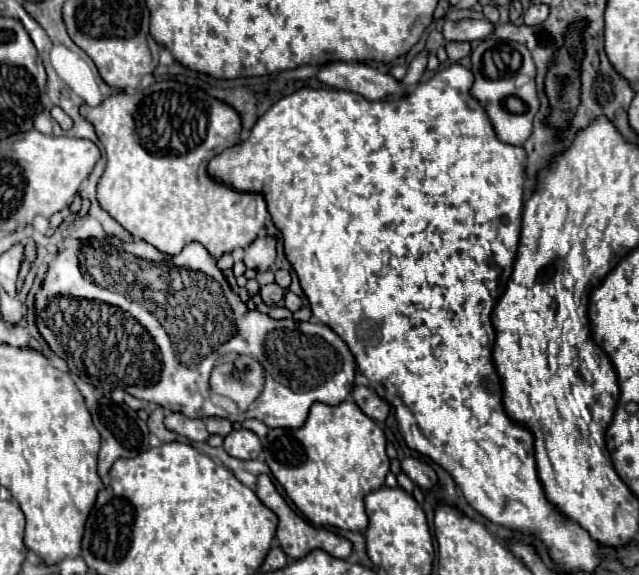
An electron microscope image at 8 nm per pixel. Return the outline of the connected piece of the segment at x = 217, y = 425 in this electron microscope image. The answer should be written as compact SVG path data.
M207 417L207 419L203 419L203 421L205 421L209 433L217 433L217 435L225 437L225 435L229 435L229 431L233 431L233 427L231 427L231 423L229 423L227 419L221 419L221 417Z

